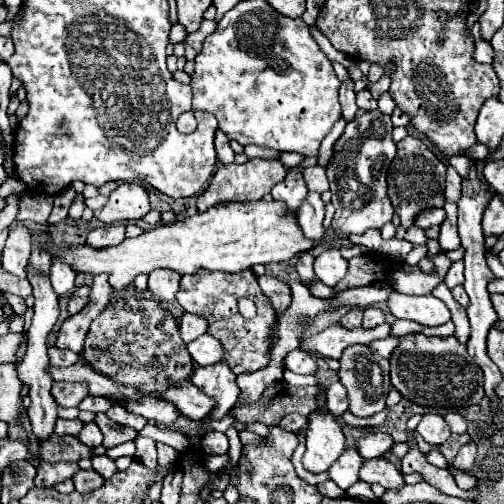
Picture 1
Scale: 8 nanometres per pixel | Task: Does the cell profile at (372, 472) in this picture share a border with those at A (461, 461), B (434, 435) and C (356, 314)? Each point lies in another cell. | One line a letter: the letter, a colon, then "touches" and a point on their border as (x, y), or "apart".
A: apart
B: apart
C: apart

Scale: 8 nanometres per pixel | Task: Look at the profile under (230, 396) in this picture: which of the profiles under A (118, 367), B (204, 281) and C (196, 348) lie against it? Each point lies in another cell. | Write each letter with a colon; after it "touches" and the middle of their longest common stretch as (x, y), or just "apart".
A: touches (192, 372)
B: touches (229, 367)
C: touches (208, 364)

